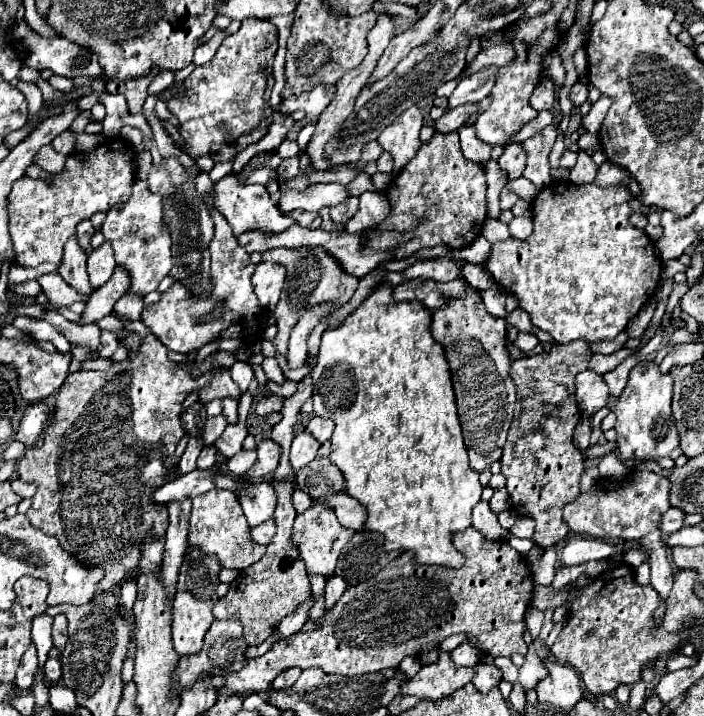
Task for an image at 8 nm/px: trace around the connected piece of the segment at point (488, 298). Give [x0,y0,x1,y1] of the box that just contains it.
[479,284,507,318]

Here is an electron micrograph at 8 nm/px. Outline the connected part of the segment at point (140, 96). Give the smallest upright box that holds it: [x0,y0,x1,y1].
[117,72,155,114]

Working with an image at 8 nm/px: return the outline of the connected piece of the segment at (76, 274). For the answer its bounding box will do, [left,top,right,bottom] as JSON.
[57,236,91,296]

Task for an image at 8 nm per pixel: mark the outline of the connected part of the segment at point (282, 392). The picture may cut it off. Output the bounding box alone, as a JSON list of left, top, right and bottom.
[267,380,297,398]

